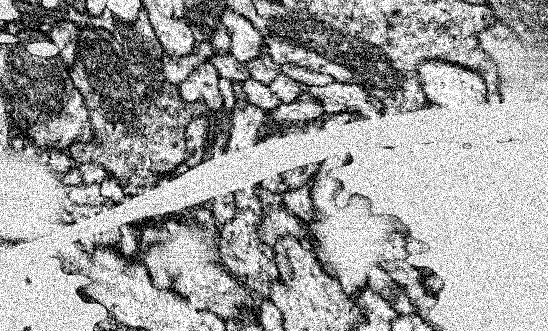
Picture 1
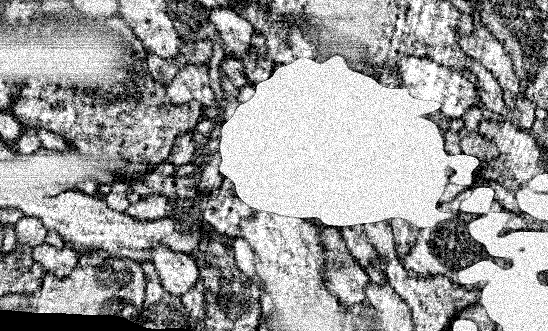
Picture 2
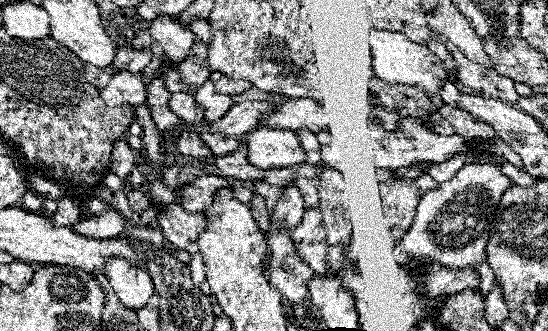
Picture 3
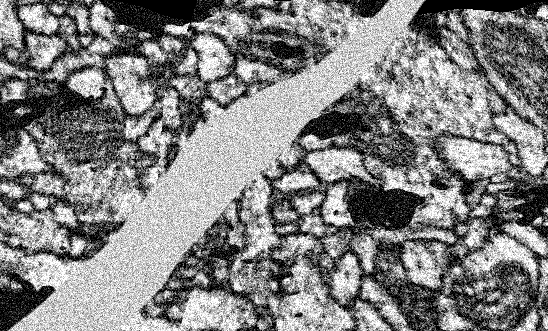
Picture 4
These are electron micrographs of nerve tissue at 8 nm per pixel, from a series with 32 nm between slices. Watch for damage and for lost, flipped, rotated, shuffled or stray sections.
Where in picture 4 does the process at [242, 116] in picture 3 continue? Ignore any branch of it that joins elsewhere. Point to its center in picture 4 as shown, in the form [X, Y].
[303, 179]

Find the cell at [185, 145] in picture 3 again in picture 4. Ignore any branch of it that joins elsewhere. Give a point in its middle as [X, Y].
[283, 212]

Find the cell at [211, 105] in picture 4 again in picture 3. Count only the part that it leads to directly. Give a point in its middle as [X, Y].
[183, 105]

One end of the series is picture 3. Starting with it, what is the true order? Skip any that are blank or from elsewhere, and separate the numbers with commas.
3, 2, 1, 4

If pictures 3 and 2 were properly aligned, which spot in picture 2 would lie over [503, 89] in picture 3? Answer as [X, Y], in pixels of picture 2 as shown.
[522, 113]

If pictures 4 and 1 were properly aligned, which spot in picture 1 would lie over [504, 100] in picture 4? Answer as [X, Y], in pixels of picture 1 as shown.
[497, 17]

